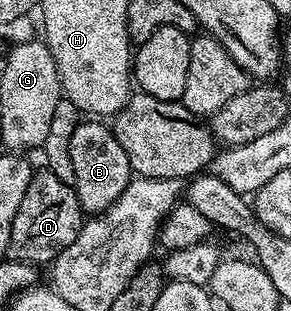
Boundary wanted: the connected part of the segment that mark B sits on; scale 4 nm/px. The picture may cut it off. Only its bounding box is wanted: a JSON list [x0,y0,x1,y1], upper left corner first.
[72,120,132,216]

